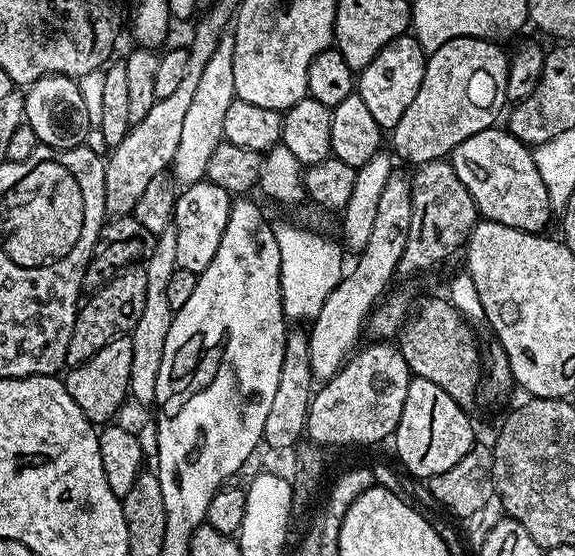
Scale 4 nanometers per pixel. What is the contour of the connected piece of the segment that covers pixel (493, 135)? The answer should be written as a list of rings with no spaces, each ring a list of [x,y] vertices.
[[[493,127],[486,131],[478,131],[478,135],[470,135],[450,154],[450,160],[454,167],[454,175],[462,179],[462,187],[470,191],[470,195],[476,204],[476,212],[483,220],[502,223],[506,227],[521,229],[527,233],[540,233],[548,225],[548,220],[554,216],[554,210],[550,203],[550,195],[546,191],[546,183],[542,183],[542,175],[538,175],[538,167],[532,158],[533,150],[523,145],[513,133],[504,127]]]

